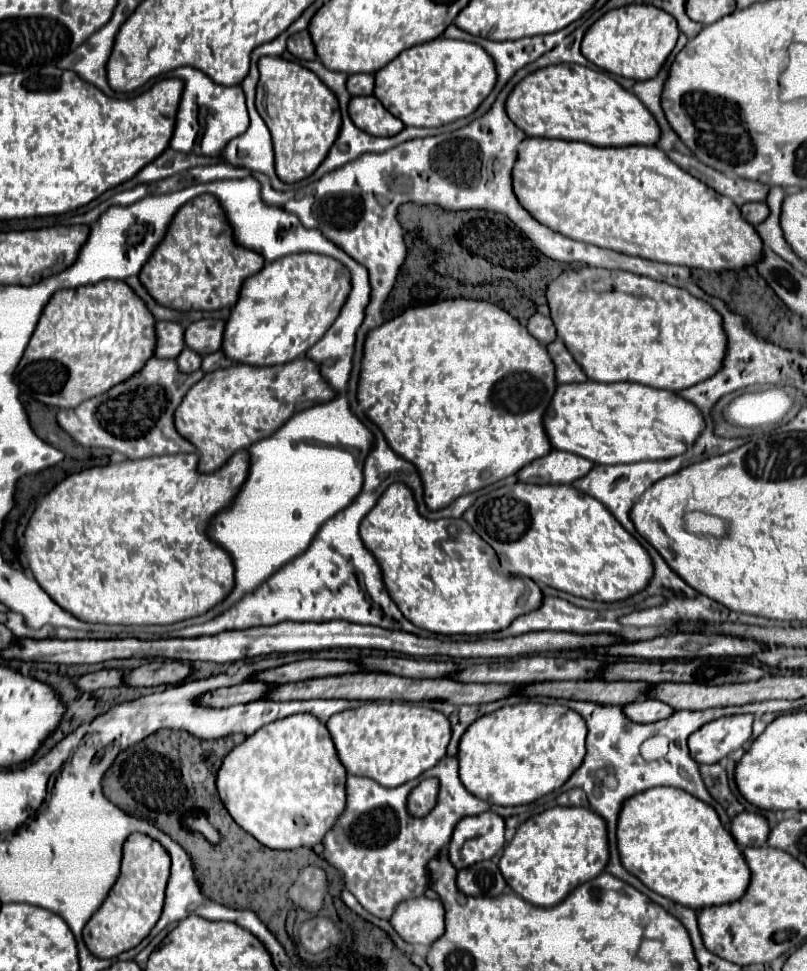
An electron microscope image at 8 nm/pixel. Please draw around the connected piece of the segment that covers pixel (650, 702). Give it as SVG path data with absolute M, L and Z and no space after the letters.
M653 698L641 700L639 704L625 706L623 712L627 714L627 718L631 718L633 722L639 722L639 724L651 724L651 722L665 720L665 718L669 718L671 714L675 714L675 710L673 710L671 706L667 706L665 702L653 700Z

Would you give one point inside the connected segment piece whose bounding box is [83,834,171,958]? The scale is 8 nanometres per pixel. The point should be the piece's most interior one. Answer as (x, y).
(135, 903)

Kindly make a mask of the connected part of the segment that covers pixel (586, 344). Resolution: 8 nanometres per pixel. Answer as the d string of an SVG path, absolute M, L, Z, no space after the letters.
M587 266L563 272L559 278L555 278L547 288L547 302L557 336L563 338L575 362L583 368L589 380L637 382L679 392L715 376L723 368L729 346L727 334L723 330L723 318L709 302L691 296L685 288L625 270Z

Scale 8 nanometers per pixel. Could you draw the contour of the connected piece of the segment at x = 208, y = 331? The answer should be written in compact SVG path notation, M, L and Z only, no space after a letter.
M199 320L185 330L185 344L199 354L219 352L223 346L223 332L225 320Z

